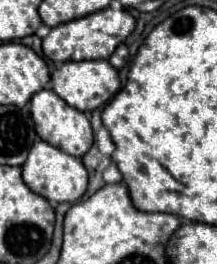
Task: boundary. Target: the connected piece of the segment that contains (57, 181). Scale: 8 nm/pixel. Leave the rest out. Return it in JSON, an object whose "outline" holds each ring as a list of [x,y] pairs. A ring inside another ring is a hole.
{"outline":[[[37,140],[25,160],[23,168],[23,182],[37,194],[41,194],[43,198],[47,198],[53,204],[61,204],[61,202],[77,202],[85,190],[87,190],[87,170],[83,166],[83,162],[71,154],[65,154],[63,150],[51,146],[49,142]]]}

